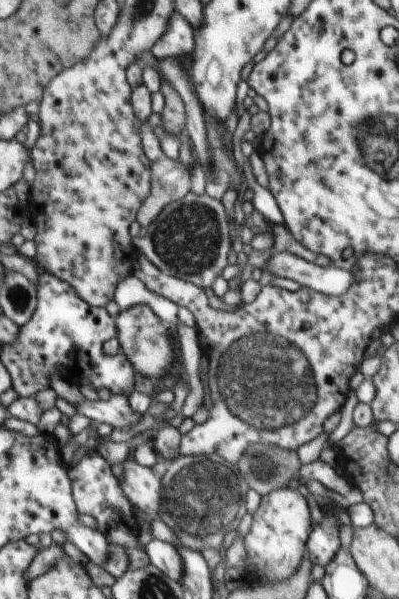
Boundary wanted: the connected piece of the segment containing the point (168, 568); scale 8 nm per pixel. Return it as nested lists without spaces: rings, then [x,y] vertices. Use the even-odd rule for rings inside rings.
[[[152,539],[146,546],[150,562],[168,578],[180,582],[183,577],[183,564],[179,550],[170,543]]]

